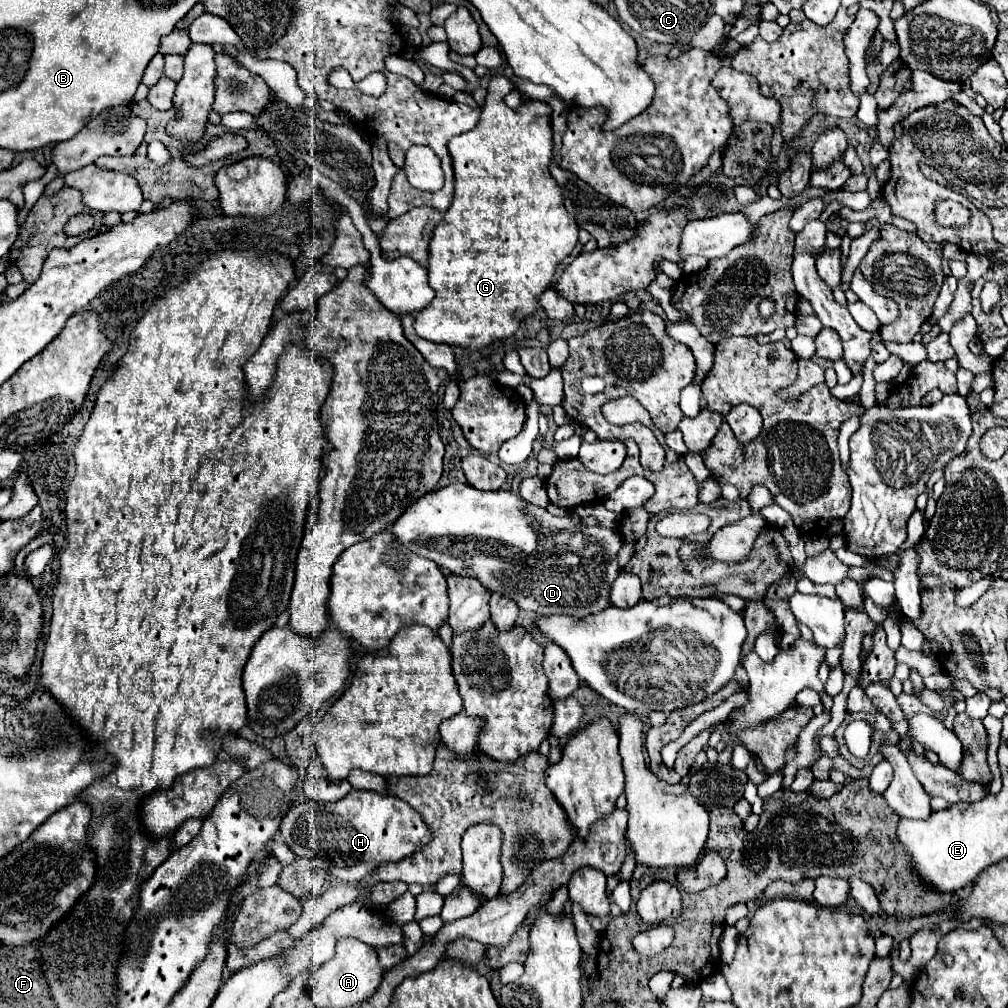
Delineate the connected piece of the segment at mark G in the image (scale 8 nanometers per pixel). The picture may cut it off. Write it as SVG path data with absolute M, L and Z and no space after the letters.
M494 74L490 78L488 84L488 94L486 94L486 102L482 106L482 114L480 114L480 122L470 130L464 132L460 136L454 136L448 142L448 152L452 158L452 168L454 168L454 200L452 206L444 212L442 220L438 222L438 226L434 228L434 236L430 242L430 264L428 264L428 282L430 286L436 290L434 300L416 314L416 334L432 340L432 342L440 342L440 344L448 344L448 346L464 346L464 348L484 348L494 340L500 338L508 338L514 334L514 330L518 328L520 320L526 318L528 314L534 314L534 310L540 306L538 298L540 294L550 286L556 266L558 262L562 262L578 244L578 226L576 220L568 214L566 206L564 206L564 198L562 198L562 190L558 186L558 182L550 176L550 158L552 158L552 108L546 102L540 100L526 100L518 106L518 108L510 108L504 102L504 96L510 94L512 90L516 90L516 86L502 74Z

